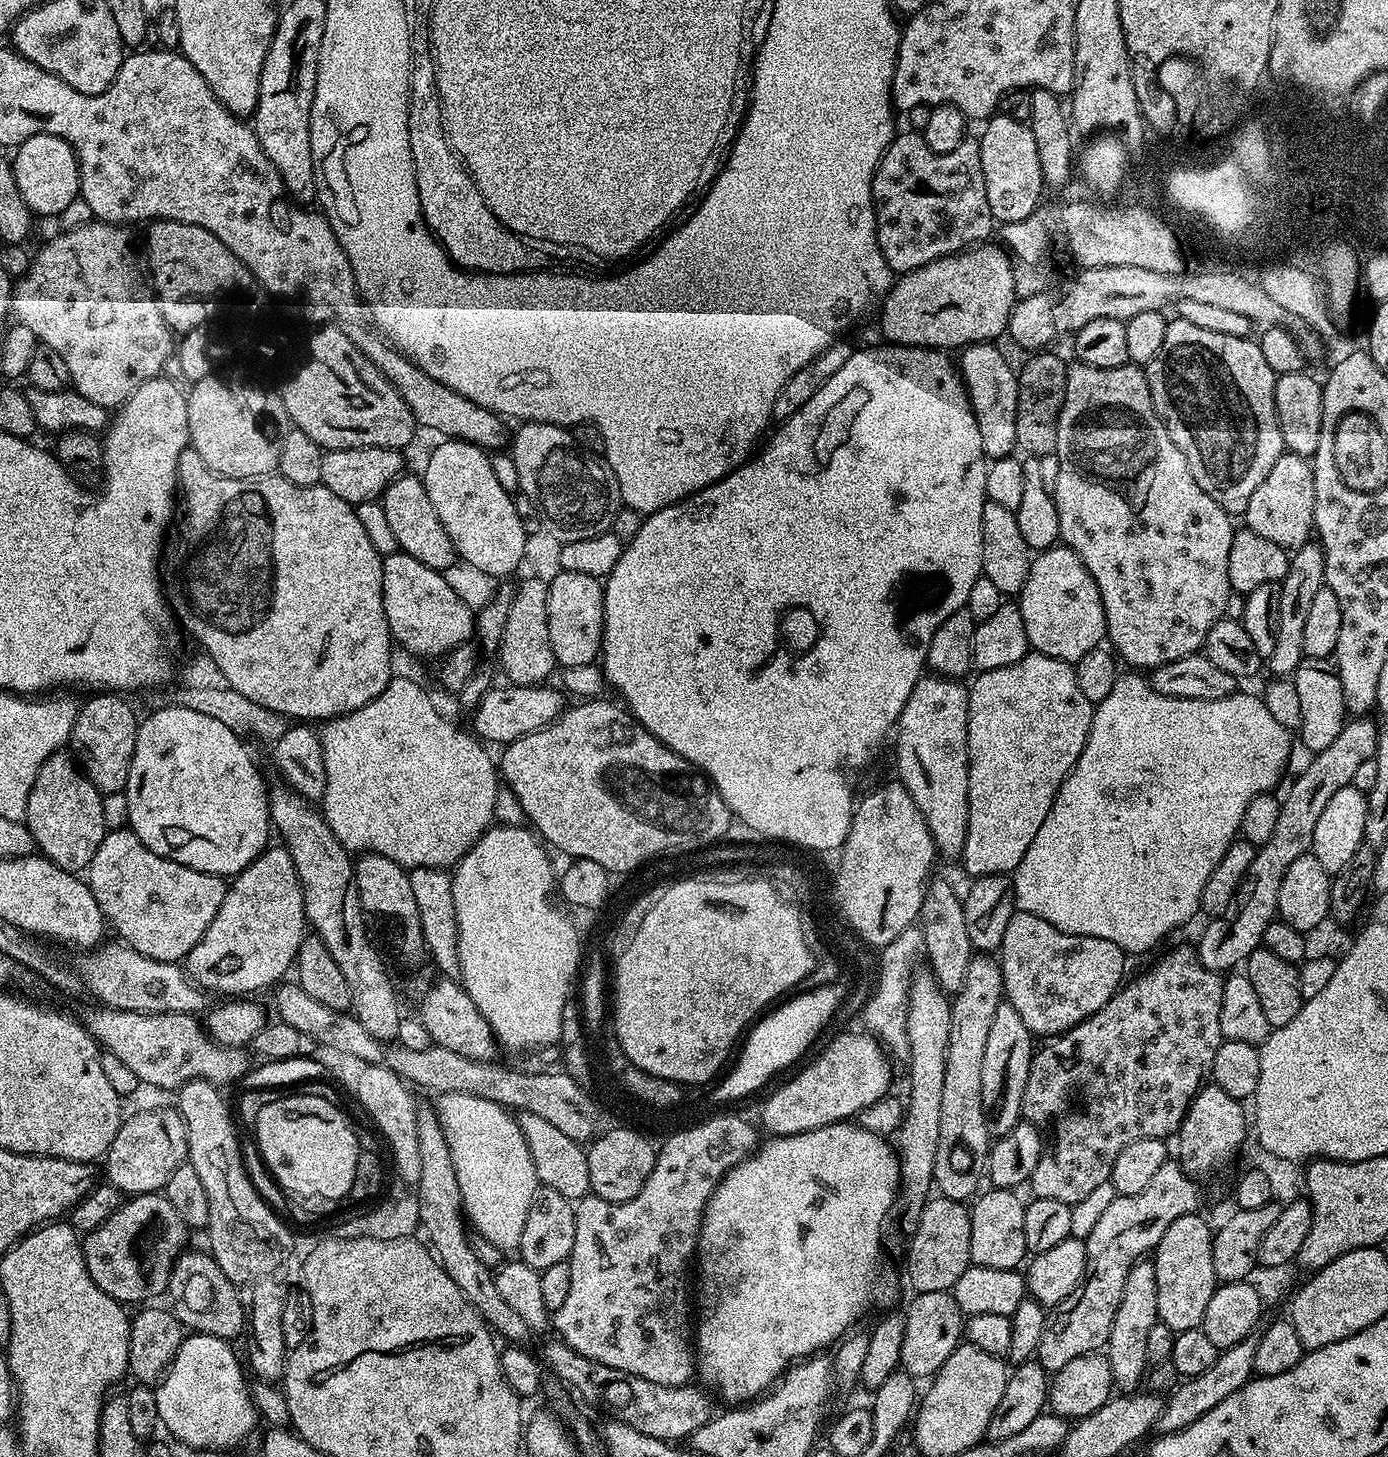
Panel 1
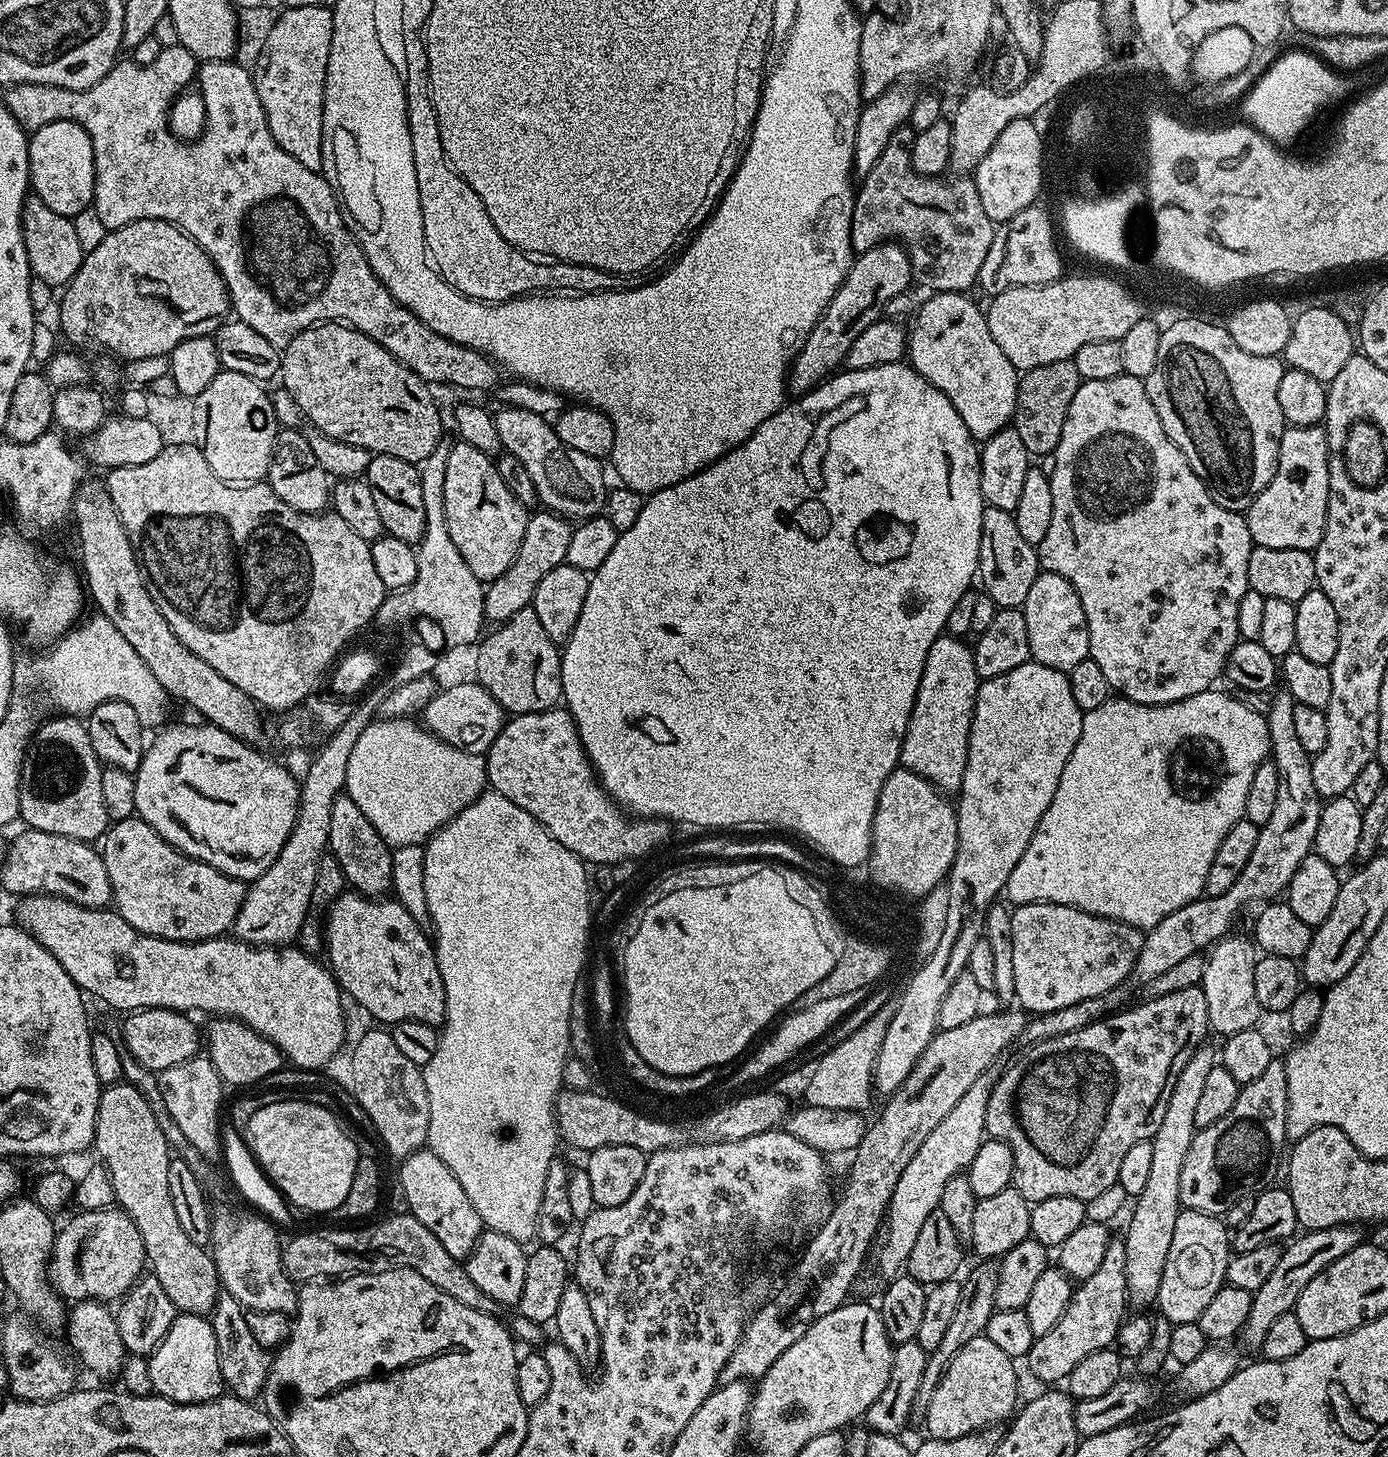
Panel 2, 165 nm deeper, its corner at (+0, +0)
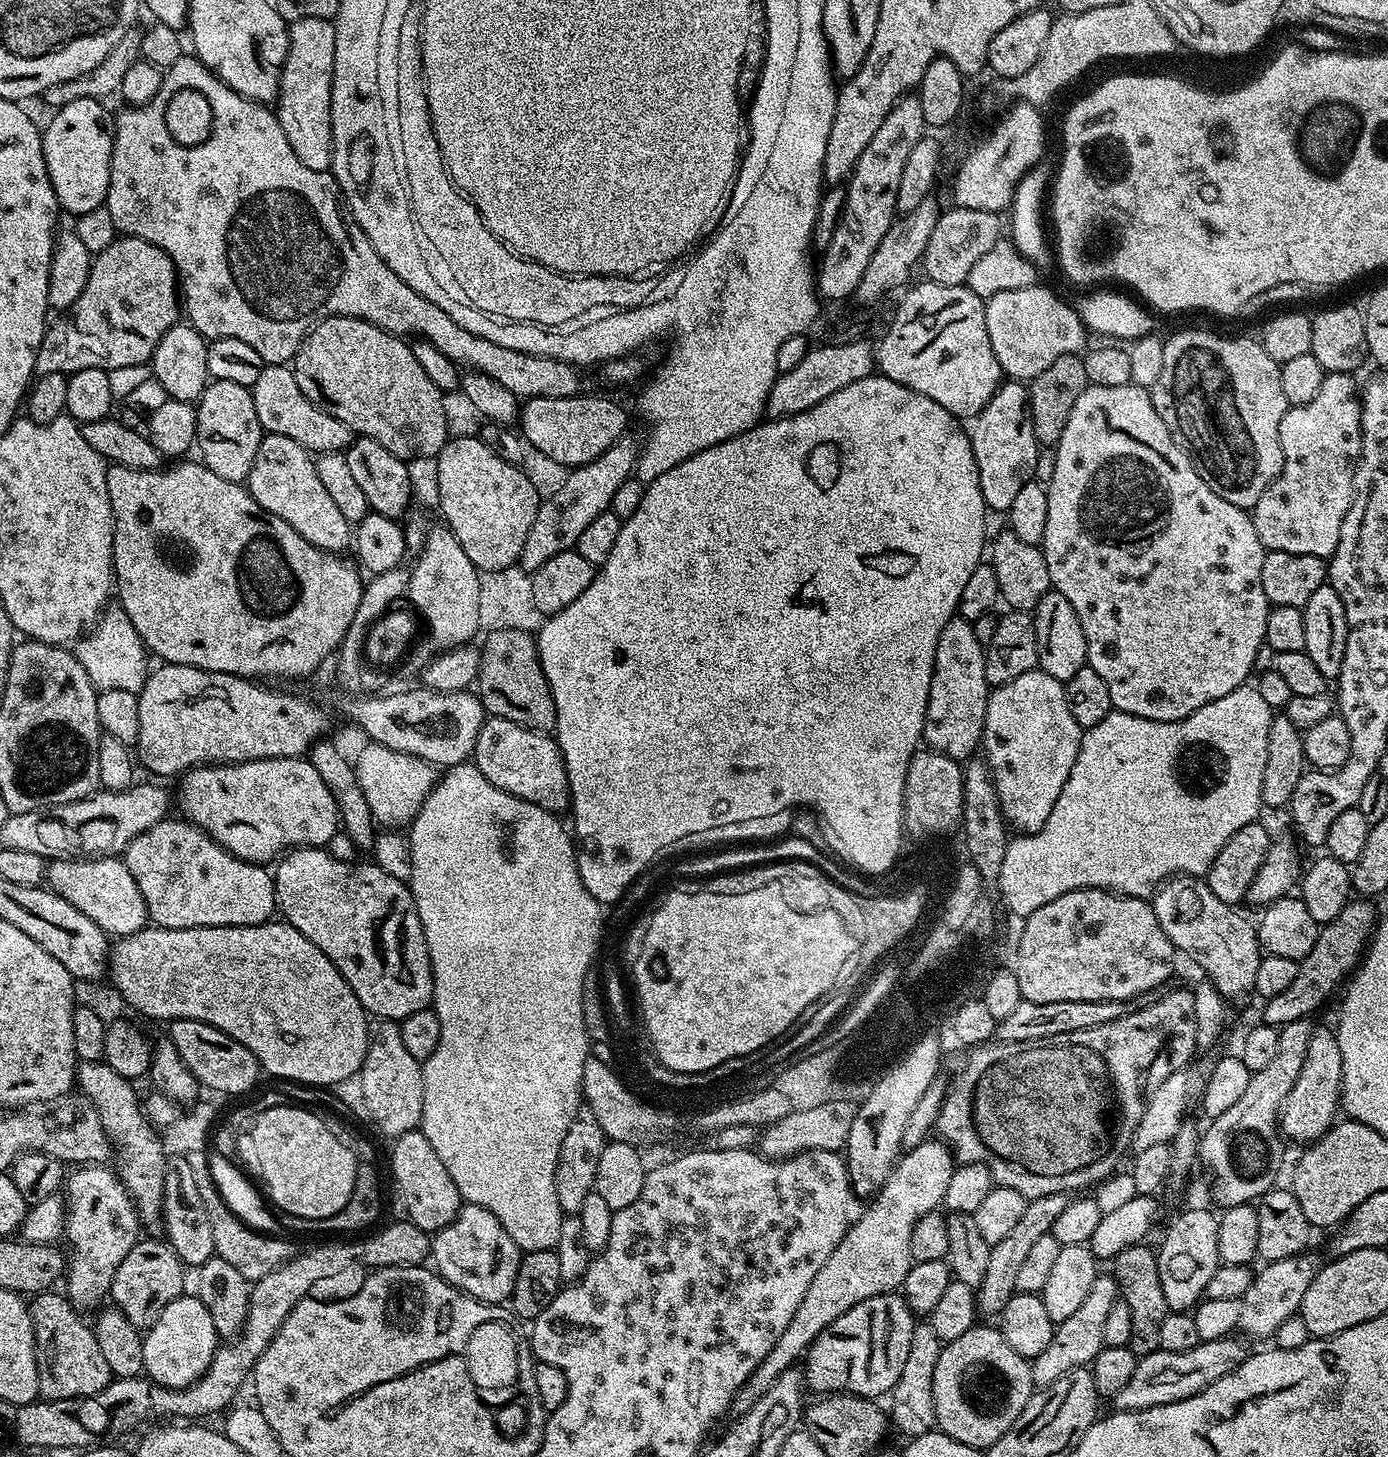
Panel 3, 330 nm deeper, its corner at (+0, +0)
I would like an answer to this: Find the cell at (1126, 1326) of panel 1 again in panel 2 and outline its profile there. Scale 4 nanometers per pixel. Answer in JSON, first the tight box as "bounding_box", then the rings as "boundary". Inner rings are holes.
{"bounding_box":[1122,1042,1218,1310],"boundary":[[[1205,1042],[1196,1049],[1196,1053],[1190,1058],[1190,1062],[1186,1062],[1186,1066],[1182,1068],[1182,1074],[1178,1074],[1178,1082],[1174,1082],[1174,1090],[1170,1094],[1170,1102],[1166,1102],[1166,1114],[1162,1117],[1162,1126],[1158,1126],[1158,1130],[1153,1134],[1151,1138],[1152,1145],[1154,1146],[1154,1155],[1150,1158],[1150,1174],[1146,1177],[1146,1187],[1142,1190],[1142,1194],[1138,1194],[1134,1198],[1134,1203],[1131,1205],[1132,1217],[1128,1220],[1128,1229],[1122,1233],[1122,1239],[1124,1242],[1124,1249],[1126,1250],[1126,1286],[1128,1287],[1128,1304],[1131,1307],[1136,1307],[1133,1309],[1144,1310],[1147,1304],[1150,1306],[1156,1304],[1156,1299],[1158,1298],[1158,1290],[1162,1286],[1162,1270],[1166,1270],[1166,1254],[1170,1254],[1170,1242],[1174,1239],[1174,1222],[1178,1222],[1178,1214],[1182,1210],[1182,1205],[1180,1203],[1180,1182],[1182,1180],[1182,1162],[1186,1162],[1186,1154],[1190,1150],[1190,1142],[1198,1131],[1196,1123],[1194,1122],[1194,1113],[1196,1107],[1198,1107],[1198,1098],[1202,1094],[1202,1089],[1205,1086],[1206,1078],[1210,1075],[1210,1070],[1218,1062],[1218,1052],[1214,1047],[1210,1046],[1211,1043]]]}

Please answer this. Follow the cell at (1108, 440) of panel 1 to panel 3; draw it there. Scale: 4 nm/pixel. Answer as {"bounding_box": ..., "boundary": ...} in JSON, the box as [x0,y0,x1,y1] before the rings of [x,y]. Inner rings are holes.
{"bounding_box":[1042,384,1270,722],"boundary":[[[1137,384],[1090,386],[1078,394],[1078,402],[1074,402],[1074,410],[1070,410],[1066,430],[1062,430],[1062,438],[1054,445],[1054,452],[1056,461],[1052,464],[1052,481],[1046,484],[1049,510],[1042,543],[1046,570],[1050,570],[1052,588],[1062,593],[1070,606],[1074,606],[1078,622],[1082,622],[1082,634],[1086,634],[1088,651],[1087,667],[1098,670],[1102,682],[1106,682],[1113,709],[1147,720],[1170,722],[1186,718],[1194,714],[1194,710],[1218,698],[1226,698],[1226,694],[1241,687],[1247,681],[1244,679],[1253,675],[1256,655],[1260,648],[1265,647],[1266,618],[1270,607],[1260,581],[1266,549],[1258,538],[1258,530],[1254,530],[1251,515],[1245,509],[1226,502],[1226,498],[1218,498],[1218,494],[1214,494],[1214,490],[1202,482],[1188,455],[1176,445],[1170,430],[1166,430],[1166,422],[1158,418],[1151,391]]]}

